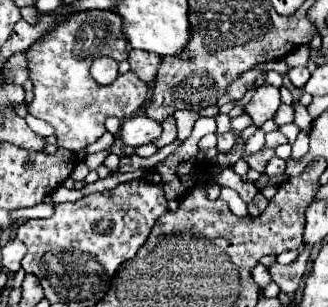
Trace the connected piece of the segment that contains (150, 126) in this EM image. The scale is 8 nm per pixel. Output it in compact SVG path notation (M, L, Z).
M143 114L127 118L119 132L119 138L127 146L143 146L143 144L153 142L159 136L161 136L161 124L157 124L155 120L143 116Z

